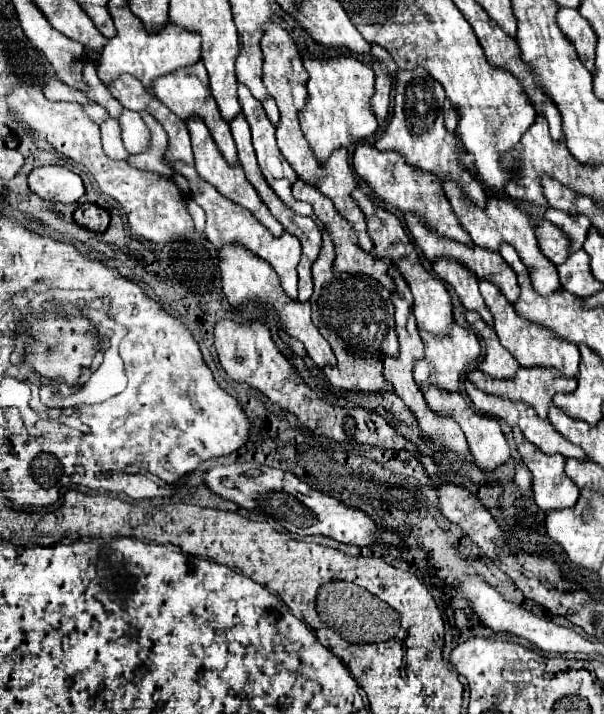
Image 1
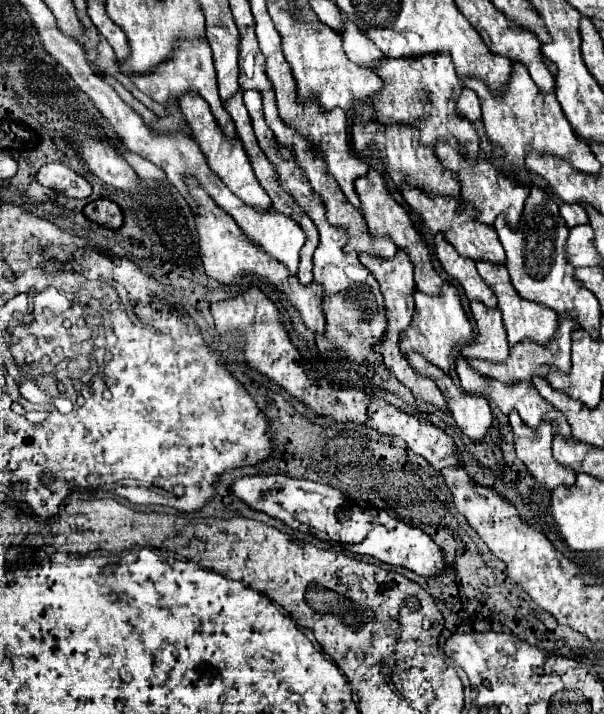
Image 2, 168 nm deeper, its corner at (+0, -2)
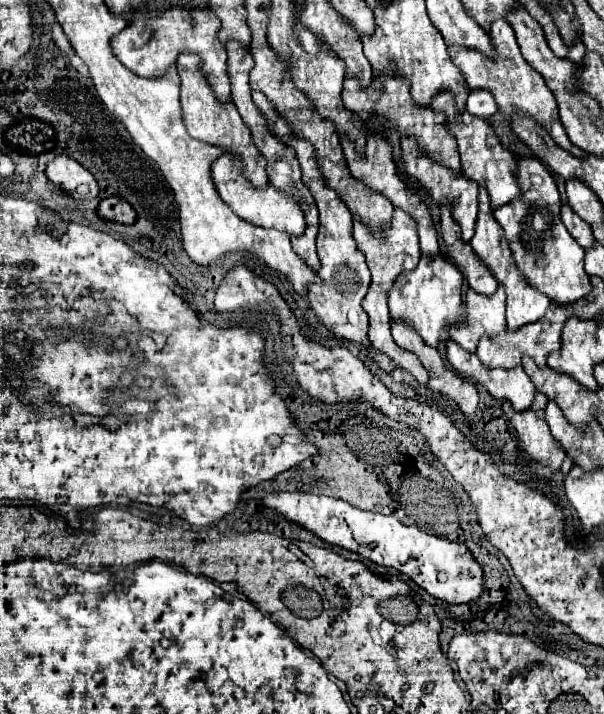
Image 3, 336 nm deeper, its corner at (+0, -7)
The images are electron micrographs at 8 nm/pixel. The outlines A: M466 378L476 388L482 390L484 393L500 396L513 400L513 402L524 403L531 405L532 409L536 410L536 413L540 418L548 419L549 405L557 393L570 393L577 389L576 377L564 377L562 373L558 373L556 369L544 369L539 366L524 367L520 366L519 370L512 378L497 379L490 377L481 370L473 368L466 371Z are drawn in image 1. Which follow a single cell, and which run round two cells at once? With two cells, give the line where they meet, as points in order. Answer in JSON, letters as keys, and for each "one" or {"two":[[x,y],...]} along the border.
{"A":"one"}

